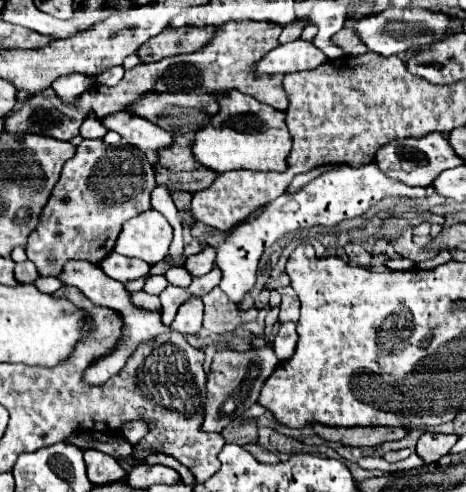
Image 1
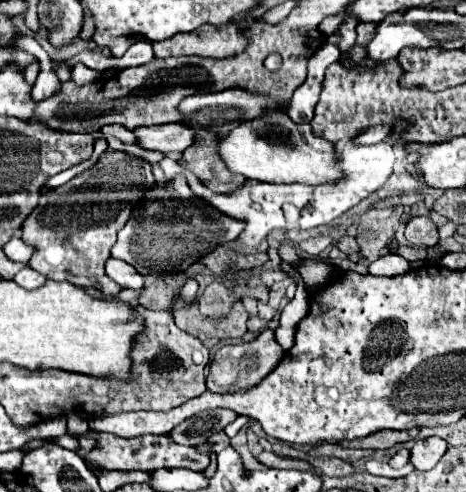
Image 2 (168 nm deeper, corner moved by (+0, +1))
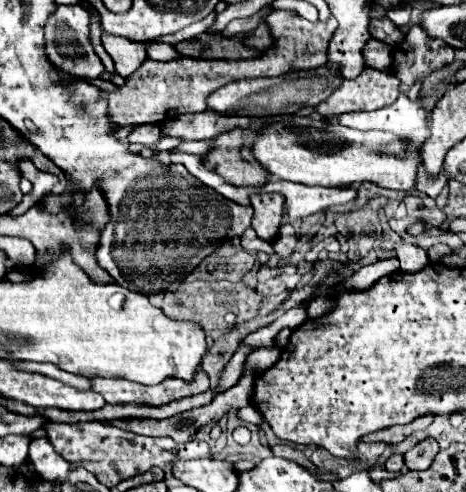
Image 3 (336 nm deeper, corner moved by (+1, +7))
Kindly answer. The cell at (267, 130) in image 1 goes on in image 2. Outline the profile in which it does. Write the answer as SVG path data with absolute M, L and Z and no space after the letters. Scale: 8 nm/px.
M272 112L240 124L220 142L220 154L232 172L268 184L336 184L344 178L338 166L334 144L314 136L310 124L296 124L284 112Z

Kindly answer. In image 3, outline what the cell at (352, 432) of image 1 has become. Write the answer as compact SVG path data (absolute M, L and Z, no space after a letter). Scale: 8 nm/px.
M413 424L409 426L393 426L393 428L383 428L379 432L373 432L361 440L365 442L385 442L385 444L399 444L413 432Z

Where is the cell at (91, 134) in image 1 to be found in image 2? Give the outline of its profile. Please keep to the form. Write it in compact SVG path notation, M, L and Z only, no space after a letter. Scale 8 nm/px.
M108 124L106 126L103 126L102 130L100 131L105 135L112 135L118 138L125 144L135 144L137 141L137 138L133 131L128 130L126 127L120 124Z

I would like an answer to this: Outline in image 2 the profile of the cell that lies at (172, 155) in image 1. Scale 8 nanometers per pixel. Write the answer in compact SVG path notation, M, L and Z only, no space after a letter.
M198 130L194 146L184 152L180 166L192 170L214 192L234 192L244 186L242 174L232 174L218 154L218 134L210 130Z

